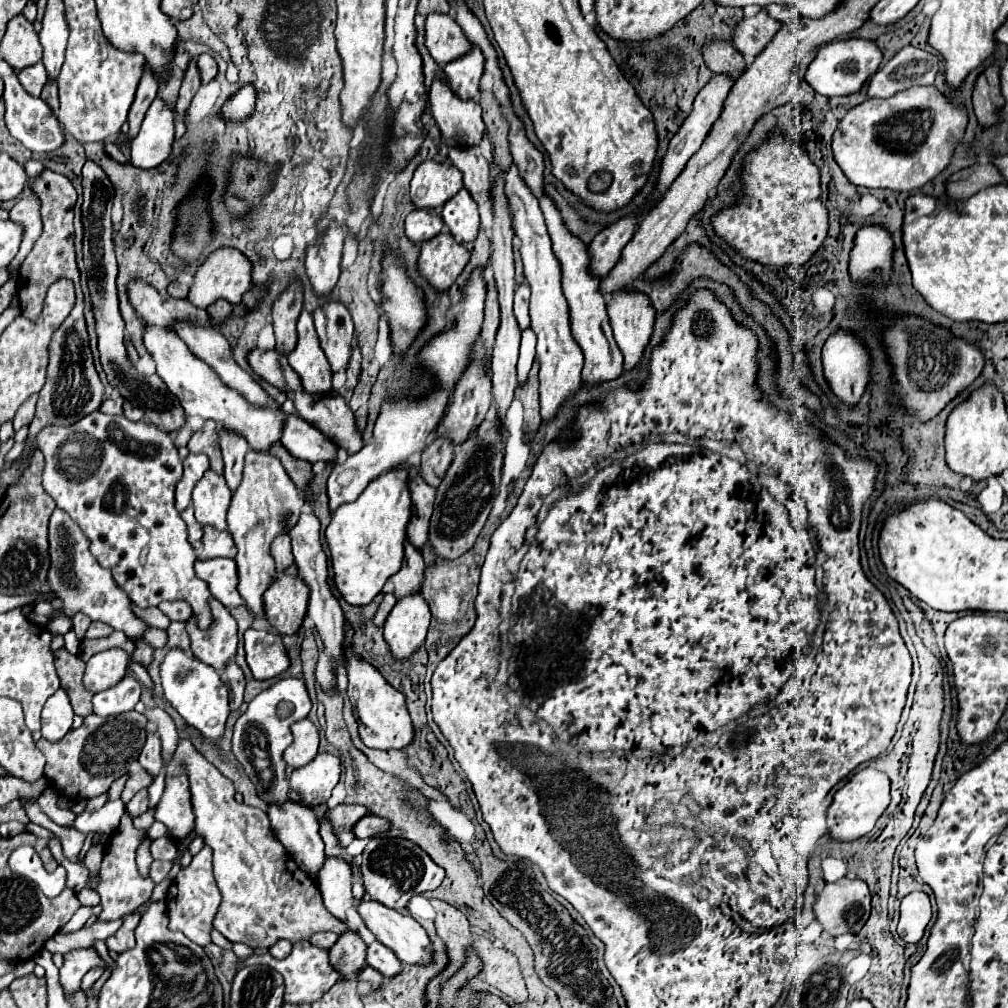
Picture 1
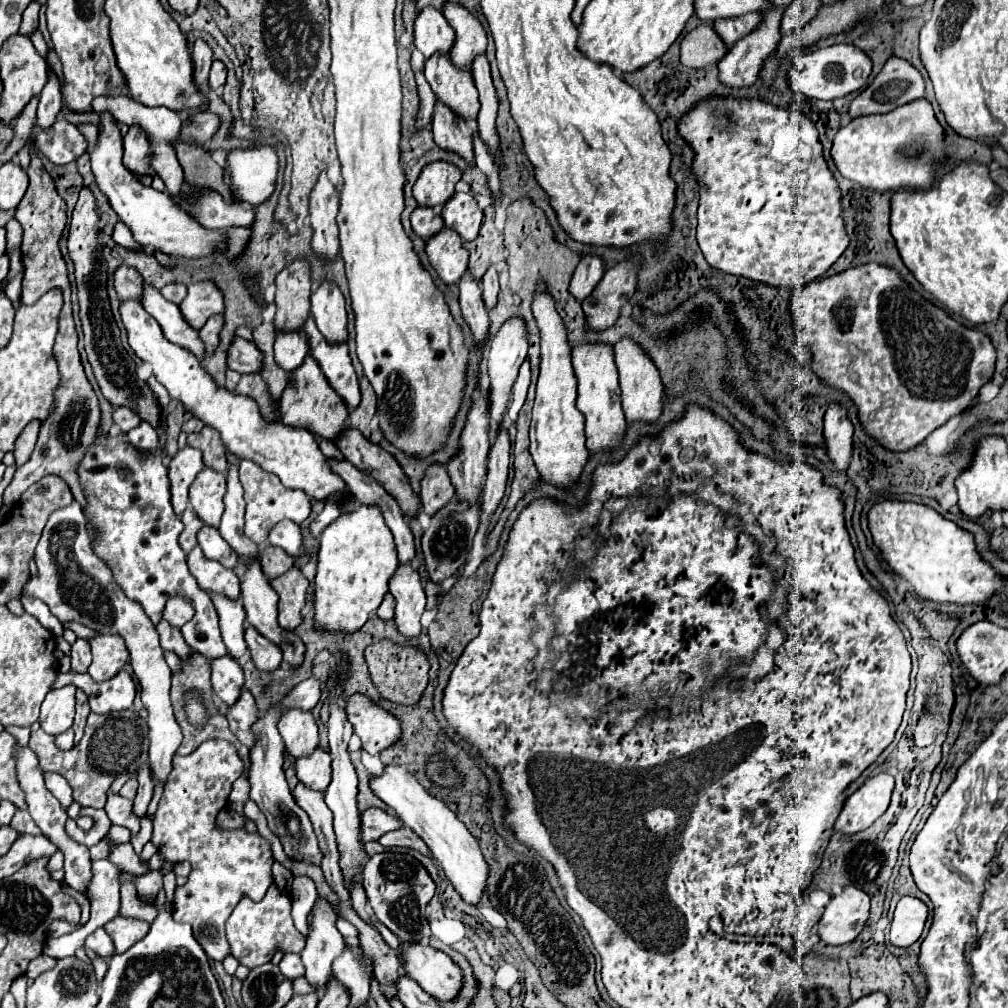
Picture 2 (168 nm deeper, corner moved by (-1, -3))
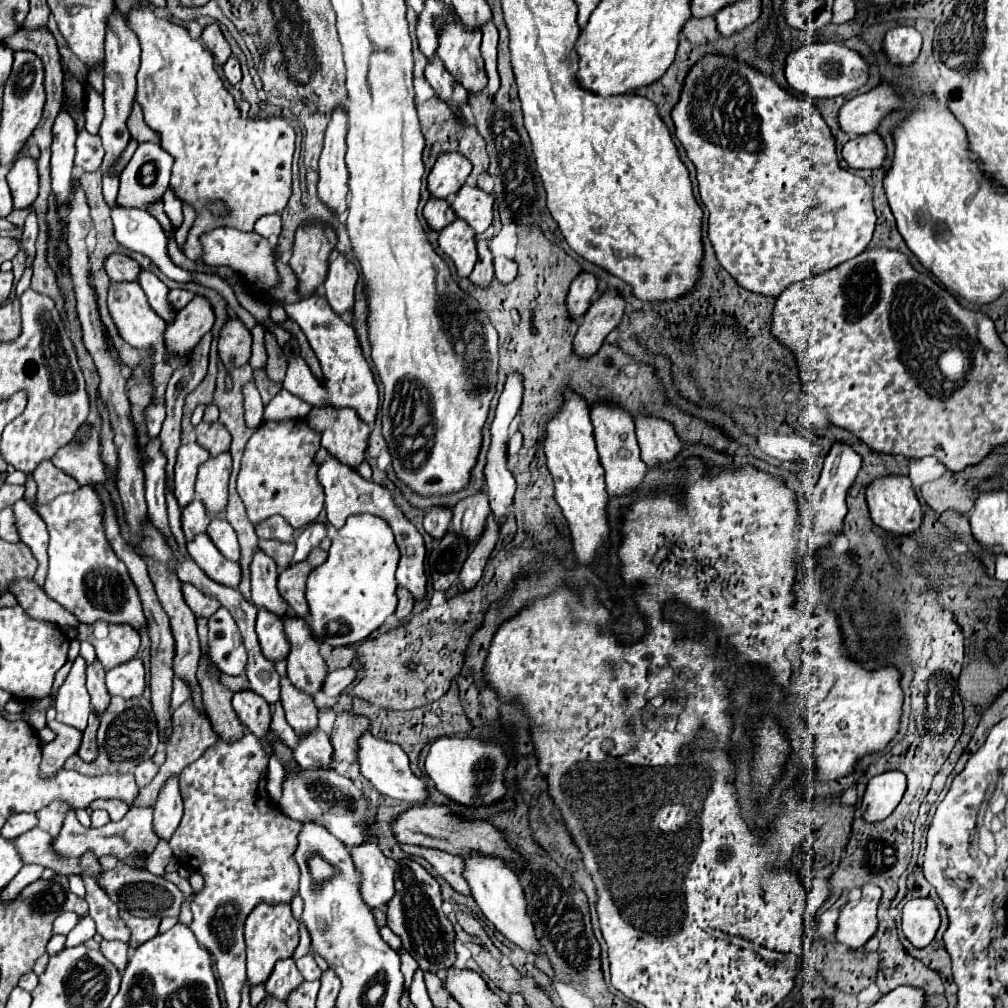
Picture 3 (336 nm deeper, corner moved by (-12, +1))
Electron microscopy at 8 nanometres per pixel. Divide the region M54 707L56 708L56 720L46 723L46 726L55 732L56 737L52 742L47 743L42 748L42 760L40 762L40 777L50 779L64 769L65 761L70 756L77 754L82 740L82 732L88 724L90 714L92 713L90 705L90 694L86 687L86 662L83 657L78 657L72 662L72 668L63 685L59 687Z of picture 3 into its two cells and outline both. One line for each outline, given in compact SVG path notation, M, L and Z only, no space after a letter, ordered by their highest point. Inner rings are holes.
M78 657L72 662L72 668L63 685L59 687L54 707L56 708L56 721L84 732L92 713L90 694L86 687L86 662L83 657Z
M55 719L47 722L46 726L55 732L56 737L42 748L40 777L50 779L62 772L65 761L70 756L77 754L82 740L82 732L76 728L63 725Z

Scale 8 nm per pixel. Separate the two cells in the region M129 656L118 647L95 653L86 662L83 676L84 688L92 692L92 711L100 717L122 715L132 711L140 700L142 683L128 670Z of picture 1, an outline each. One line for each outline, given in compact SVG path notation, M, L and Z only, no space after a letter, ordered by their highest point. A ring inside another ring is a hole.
M118 647L95 653L85 665L84 688L93 694L110 689L129 674L128 662L128 654Z
M131 673L106 691L95 693L92 697L92 711L100 717L122 715L132 711L140 700L142 683Z

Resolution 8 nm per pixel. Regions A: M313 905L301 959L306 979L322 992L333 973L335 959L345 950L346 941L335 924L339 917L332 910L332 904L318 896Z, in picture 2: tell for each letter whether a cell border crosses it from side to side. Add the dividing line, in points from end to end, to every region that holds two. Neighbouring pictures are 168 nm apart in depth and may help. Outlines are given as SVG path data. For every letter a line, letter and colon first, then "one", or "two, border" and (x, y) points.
A: one

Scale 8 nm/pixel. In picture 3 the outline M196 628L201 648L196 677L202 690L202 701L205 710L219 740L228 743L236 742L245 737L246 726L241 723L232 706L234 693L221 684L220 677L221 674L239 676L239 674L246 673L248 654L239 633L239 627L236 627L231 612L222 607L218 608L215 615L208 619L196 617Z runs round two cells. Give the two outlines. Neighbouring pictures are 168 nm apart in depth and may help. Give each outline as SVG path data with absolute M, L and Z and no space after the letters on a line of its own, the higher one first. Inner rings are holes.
M225 607L218 608L215 615L208 618L208 645L212 661L222 674L239 676L239 674L246 673L248 654L239 633L239 627L236 627L231 612Z
M196 617L196 628L201 648L201 656L199 658L196 677L202 690L202 701L205 705L205 710L207 711L207 715L211 721L211 726L219 740L228 743L236 742L245 737L245 733L247 732L246 726L241 723L241 720L237 717L232 706L234 693L232 690L229 690L229 688L226 688L226 686L221 684L220 677L222 672L219 671L219 668L213 663L210 656L208 645L208 619L205 617Z

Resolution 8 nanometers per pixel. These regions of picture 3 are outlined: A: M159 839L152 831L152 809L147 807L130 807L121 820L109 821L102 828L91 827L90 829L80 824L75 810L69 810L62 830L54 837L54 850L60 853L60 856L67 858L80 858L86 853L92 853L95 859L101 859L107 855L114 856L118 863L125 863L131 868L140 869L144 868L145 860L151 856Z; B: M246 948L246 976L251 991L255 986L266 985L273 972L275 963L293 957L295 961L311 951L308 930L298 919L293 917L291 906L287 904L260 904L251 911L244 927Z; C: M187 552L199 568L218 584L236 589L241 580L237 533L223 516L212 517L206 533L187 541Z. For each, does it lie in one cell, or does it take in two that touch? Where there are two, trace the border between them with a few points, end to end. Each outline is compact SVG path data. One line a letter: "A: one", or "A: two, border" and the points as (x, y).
A: one
B: two, border (300, 923), (299, 940), (292, 956)
C: two, border (206, 533), (212, 543), (226, 557), (237, 562)

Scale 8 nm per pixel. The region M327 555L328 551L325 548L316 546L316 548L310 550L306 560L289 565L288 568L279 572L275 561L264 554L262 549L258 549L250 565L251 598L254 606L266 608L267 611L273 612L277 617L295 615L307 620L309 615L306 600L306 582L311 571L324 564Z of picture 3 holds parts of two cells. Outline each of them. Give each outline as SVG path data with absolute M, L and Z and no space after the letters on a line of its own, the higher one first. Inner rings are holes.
M316 546L310 550L306 560L298 564L289 565L288 568L279 572L278 592L287 604L289 604L293 615L307 620L308 603L306 600L306 582L311 571L317 566L324 564L328 551L325 548Z
M258 549L250 565L252 603L255 607L266 608L277 617L293 615L289 604L279 595L278 577L275 561Z

